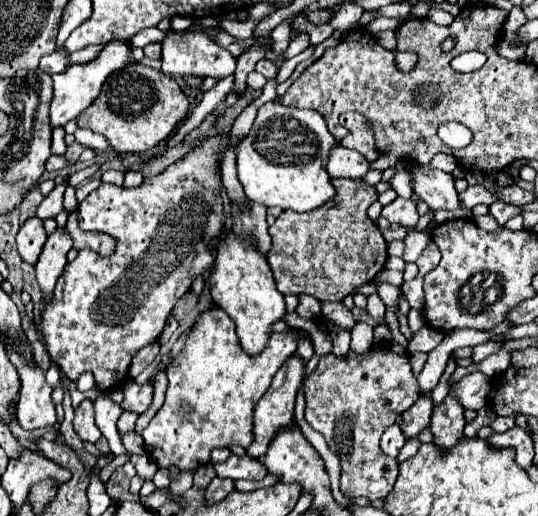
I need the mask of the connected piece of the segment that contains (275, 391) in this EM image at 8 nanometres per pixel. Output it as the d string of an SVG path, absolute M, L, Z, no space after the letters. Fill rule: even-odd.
M298 354L292 356L290 360L286 360L286 364L276 372L270 390L262 396L262 400L254 408L254 442L250 444L250 448L246 448L248 456L252 456L252 458L262 456L266 452L266 446L278 432L278 428L282 428L294 420L294 402L296 402L296 394L302 384L304 372L306 372L306 362Z

